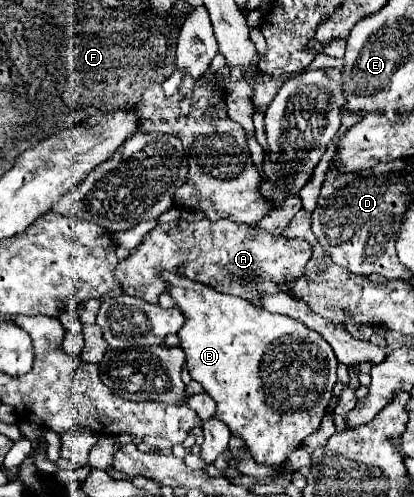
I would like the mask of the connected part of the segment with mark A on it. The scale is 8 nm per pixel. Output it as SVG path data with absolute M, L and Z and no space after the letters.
M208 218L200 222L174 220L152 228L144 236L144 242L118 264L114 274L118 276L124 294L134 294L150 304L158 304L158 296L168 288L162 278L164 272L186 276L194 282L212 286L218 292L242 296L252 302L260 300L262 292L278 292L280 286L288 286L296 278L304 276L310 256L312 248L308 242L274 236L258 226L250 228L230 220L210 222Z

